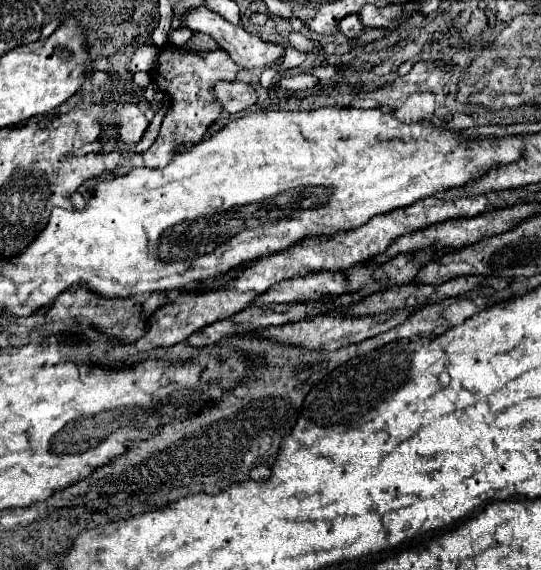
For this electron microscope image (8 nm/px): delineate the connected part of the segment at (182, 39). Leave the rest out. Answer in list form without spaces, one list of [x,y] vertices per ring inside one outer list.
[[[178,27],[178,29],[170,29],[170,31],[168,31],[168,39],[170,39],[170,43],[174,43],[176,47],[182,47],[190,37],[192,37],[192,31],[190,31],[188,27]]]

